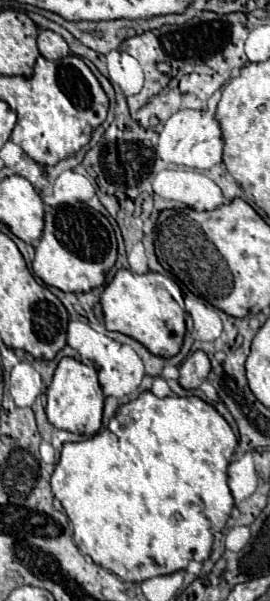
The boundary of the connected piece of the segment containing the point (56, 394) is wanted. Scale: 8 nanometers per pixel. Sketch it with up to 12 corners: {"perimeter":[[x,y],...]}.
{"perimeter":[[72,357],[48,387],[56,429],[96,435],[104,393],[96,369]]}

